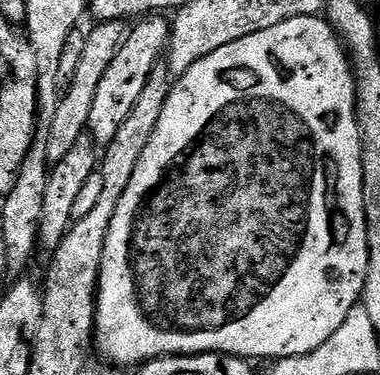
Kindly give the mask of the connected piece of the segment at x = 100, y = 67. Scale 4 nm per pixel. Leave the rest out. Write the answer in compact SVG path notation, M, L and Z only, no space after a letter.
M125 21L120 23L97 23L94 28L93 32L90 30L85 36L83 58L80 59L79 66L75 69L75 81L69 86L69 90L62 94L59 108L55 111L55 121L52 122L51 137L48 138L47 143L47 153L50 164L55 164L63 160L64 156L68 154L68 150L82 140L84 133L88 130L91 106L93 101L95 101L96 90L99 89L99 81L103 81L103 73L107 73L107 68L111 66L111 61L115 61L119 49L123 49L123 45L127 41L131 30L130 24Z

